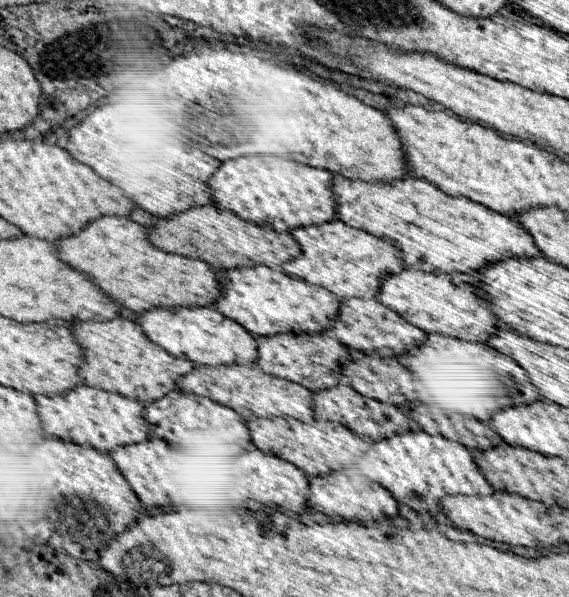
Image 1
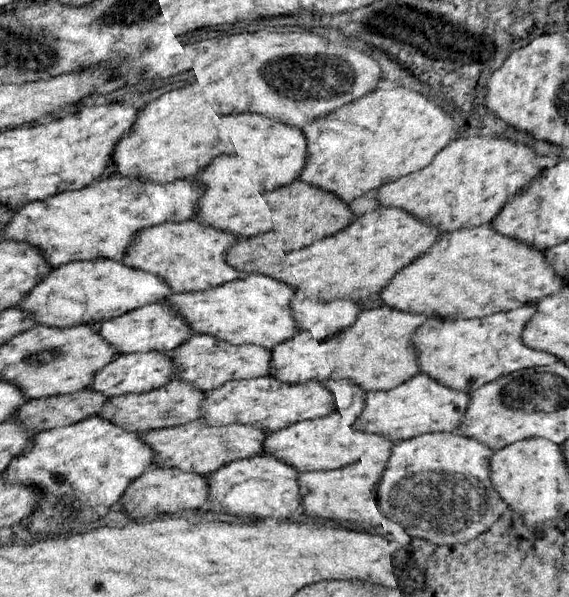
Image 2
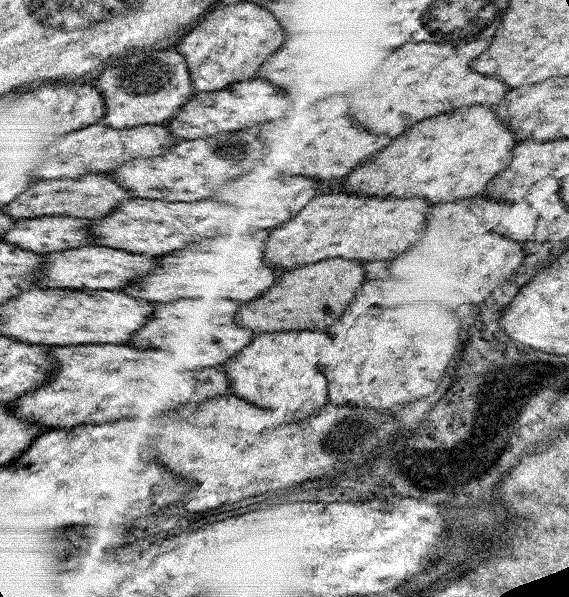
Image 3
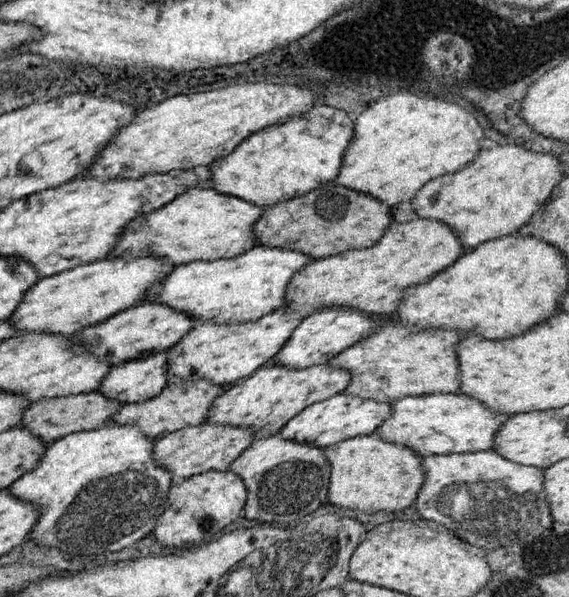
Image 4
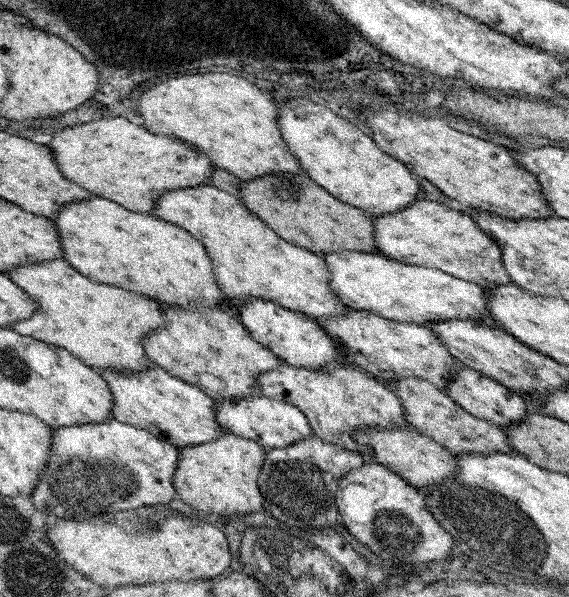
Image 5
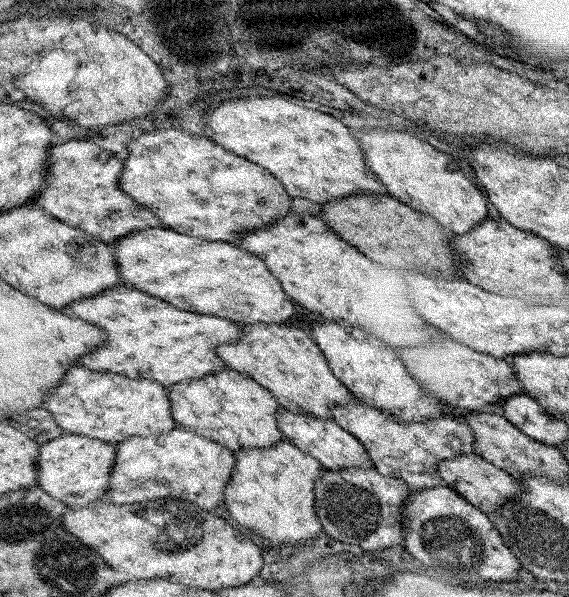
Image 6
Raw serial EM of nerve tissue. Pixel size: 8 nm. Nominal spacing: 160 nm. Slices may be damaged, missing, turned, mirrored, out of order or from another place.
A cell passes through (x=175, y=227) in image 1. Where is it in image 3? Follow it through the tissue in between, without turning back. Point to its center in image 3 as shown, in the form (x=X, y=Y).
(x=310, y=297)

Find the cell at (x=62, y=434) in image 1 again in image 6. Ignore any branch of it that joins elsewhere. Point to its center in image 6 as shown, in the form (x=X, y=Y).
(x=234, y=408)

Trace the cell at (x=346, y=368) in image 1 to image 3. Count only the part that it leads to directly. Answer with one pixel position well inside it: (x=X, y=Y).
(x=43, y=234)

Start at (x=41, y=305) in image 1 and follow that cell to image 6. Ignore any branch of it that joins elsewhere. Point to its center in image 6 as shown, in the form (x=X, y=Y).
(x=211, y=277)

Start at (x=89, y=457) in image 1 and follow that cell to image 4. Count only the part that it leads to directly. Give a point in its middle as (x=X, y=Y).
(x=487, y=500)

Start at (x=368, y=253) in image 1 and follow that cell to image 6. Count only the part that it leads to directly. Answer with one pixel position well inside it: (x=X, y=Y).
(x=499, y=258)

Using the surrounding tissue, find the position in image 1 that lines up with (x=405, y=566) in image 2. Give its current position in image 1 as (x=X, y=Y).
(x=121, y=590)

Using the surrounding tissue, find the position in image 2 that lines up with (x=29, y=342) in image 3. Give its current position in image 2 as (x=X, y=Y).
(x=14, y=290)

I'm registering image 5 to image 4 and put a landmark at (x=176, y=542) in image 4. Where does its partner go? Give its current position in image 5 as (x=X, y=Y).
(x=400, y=543)

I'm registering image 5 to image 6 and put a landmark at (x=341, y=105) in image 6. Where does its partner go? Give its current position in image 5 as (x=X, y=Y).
(x=289, y=90)

